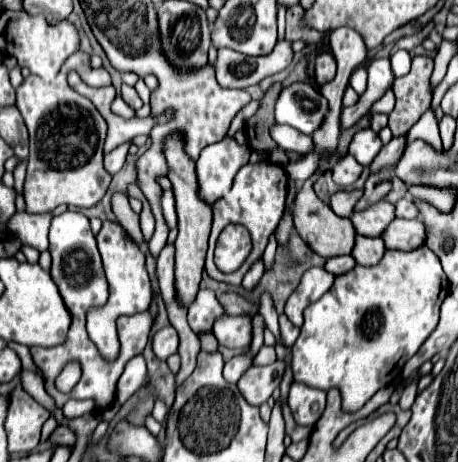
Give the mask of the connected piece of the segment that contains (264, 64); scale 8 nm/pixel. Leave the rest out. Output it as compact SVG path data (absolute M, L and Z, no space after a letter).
M279 41L269 55L247 57L233 49L219 49L215 61L215 77L221 87L245 89L261 83L265 77L283 71L293 59L291 43Z

